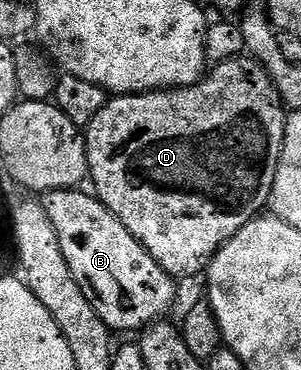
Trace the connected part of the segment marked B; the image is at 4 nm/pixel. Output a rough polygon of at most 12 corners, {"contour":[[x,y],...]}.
{"contour":[[94,193],[42,195],[89,304],[113,332],[175,302],[164,272]]}

